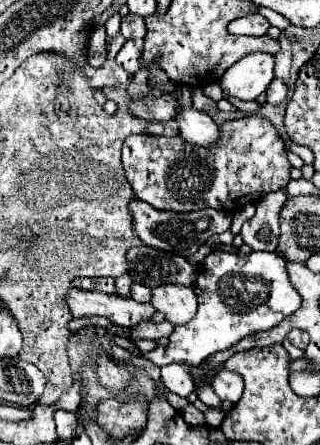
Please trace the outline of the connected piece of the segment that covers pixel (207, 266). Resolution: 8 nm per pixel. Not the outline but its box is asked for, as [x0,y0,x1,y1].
[143,252,301,366]

